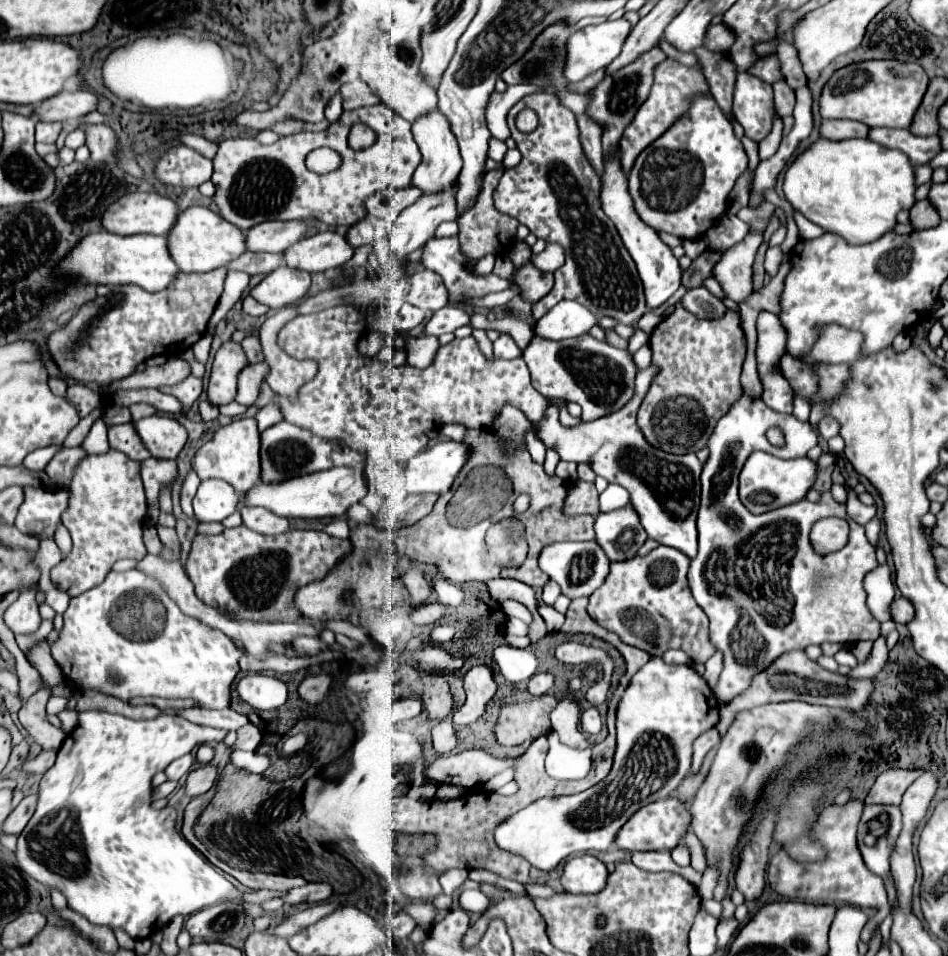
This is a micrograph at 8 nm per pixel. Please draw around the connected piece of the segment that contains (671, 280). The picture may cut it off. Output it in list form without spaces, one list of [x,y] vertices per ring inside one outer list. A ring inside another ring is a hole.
[[[611,157],[607,163],[605,163],[605,169],[603,169],[603,187],[601,187],[601,203],[603,203],[603,211],[605,215],[615,223],[627,251],[631,253],[635,265],[637,265],[637,271],[641,275],[641,281],[643,281],[643,287],[645,287],[645,297],[647,297],[647,307],[649,309],[657,309],[659,305],[663,305],[679,287],[681,287],[681,267],[679,267],[679,261],[675,259],[675,255],[671,253],[671,249],[659,239],[657,231],[651,231],[651,227],[647,227],[639,215],[635,215],[635,209],[631,209],[631,195],[627,191],[627,177],[625,173],[621,171],[621,165],[619,165],[619,159],[617,157]]]

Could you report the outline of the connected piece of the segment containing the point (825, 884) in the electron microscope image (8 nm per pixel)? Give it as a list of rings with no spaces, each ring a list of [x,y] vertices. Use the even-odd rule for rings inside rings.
[[[849,799],[845,805],[829,805],[821,811],[817,825],[813,829],[815,839],[819,839],[827,851],[827,859],[823,863],[791,863],[785,851],[777,851],[767,867],[767,883],[779,895],[793,899],[793,901],[807,901],[807,903],[851,903],[863,909],[877,909],[889,911],[885,885],[875,873],[867,869],[863,857],[857,847],[857,825],[863,813],[865,801],[863,799]]]

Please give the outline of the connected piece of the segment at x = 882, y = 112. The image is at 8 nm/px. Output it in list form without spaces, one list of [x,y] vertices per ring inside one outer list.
[[[869,59],[869,61],[851,63],[843,69],[837,69],[831,75],[831,79],[825,83],[819,97],[819,113],[825,119],[853,119],[869,127],[909,129],[911,119],[927,91],[927,83],[929,83],[929,77],[919,63],[901,63],[897,59]]]

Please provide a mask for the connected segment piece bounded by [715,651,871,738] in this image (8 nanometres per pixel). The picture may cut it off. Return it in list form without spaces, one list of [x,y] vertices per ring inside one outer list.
[[[787,651],[779,655],[767,669],[753,675],[747,691],[743,691],[731,703],[719,709],[719,721],[715,727],[722,738],[739,711],[765,705],[765,703],[773,703],[773,701],[805,701],[811,705],[827,705],[827,707],[861,711],[863,705],[869,701],[869,697],[871,697],[869,679],[849,679],[845,675],[825,671],[815,661],[811,661],[803,651]]]

